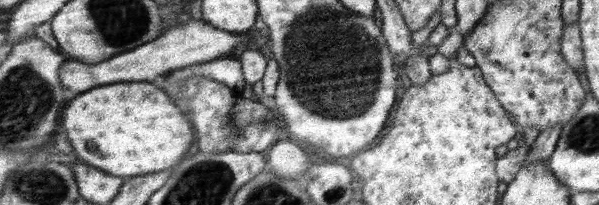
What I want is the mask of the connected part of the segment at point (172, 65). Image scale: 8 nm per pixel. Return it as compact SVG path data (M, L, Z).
M197 16L191 21L168 28L168 31L156 38L154 42L148 42L146 46L138 46L138 50L130 50L126 54L114 56L108 62L90 66L84 62L74 62L78 59L70 59L62 66L62 82L66 84L68 90L88 92L92 88L98 88L104 84L114 84L114 82L150 82L154 78L159 80L169 71L223 58L226 54L231 53L238 43L242 43L245 36L247 34L236 36L226 30L218 30L216 26L210 26L209 23L199 20Z

